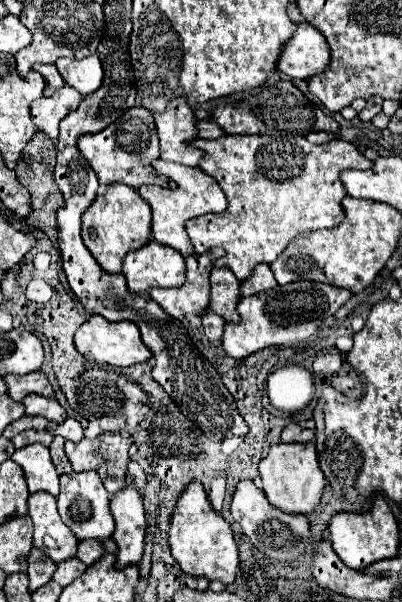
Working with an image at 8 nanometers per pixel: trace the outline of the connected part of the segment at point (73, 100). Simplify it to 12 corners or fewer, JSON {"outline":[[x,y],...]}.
{"outline":[[64,85],[32,103],[32,121],[54,143],[82,95]]}

